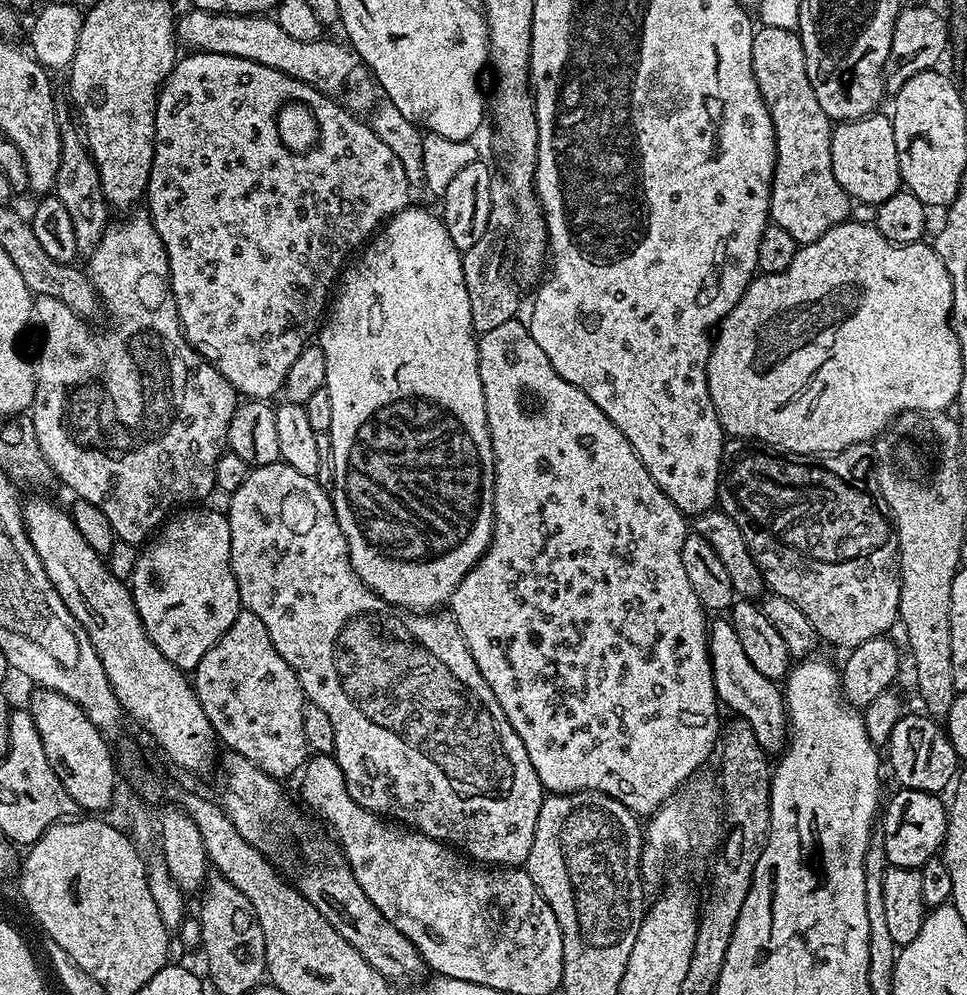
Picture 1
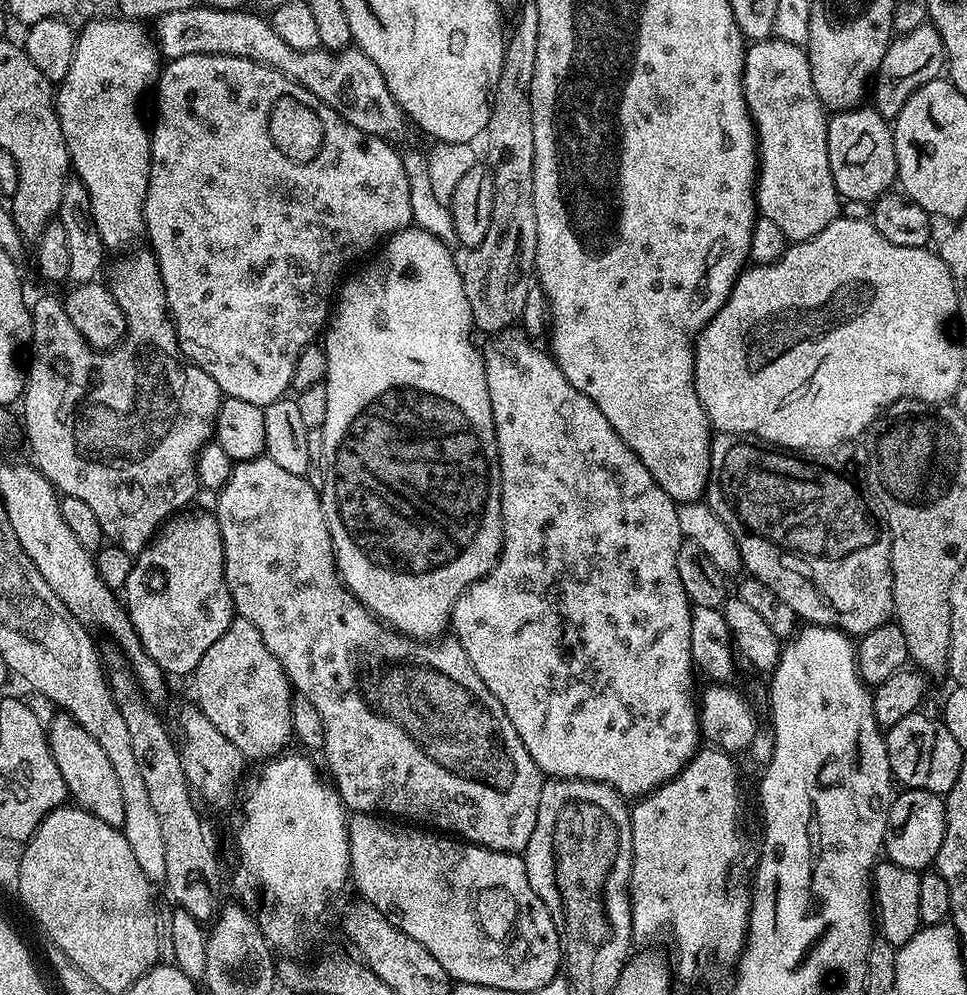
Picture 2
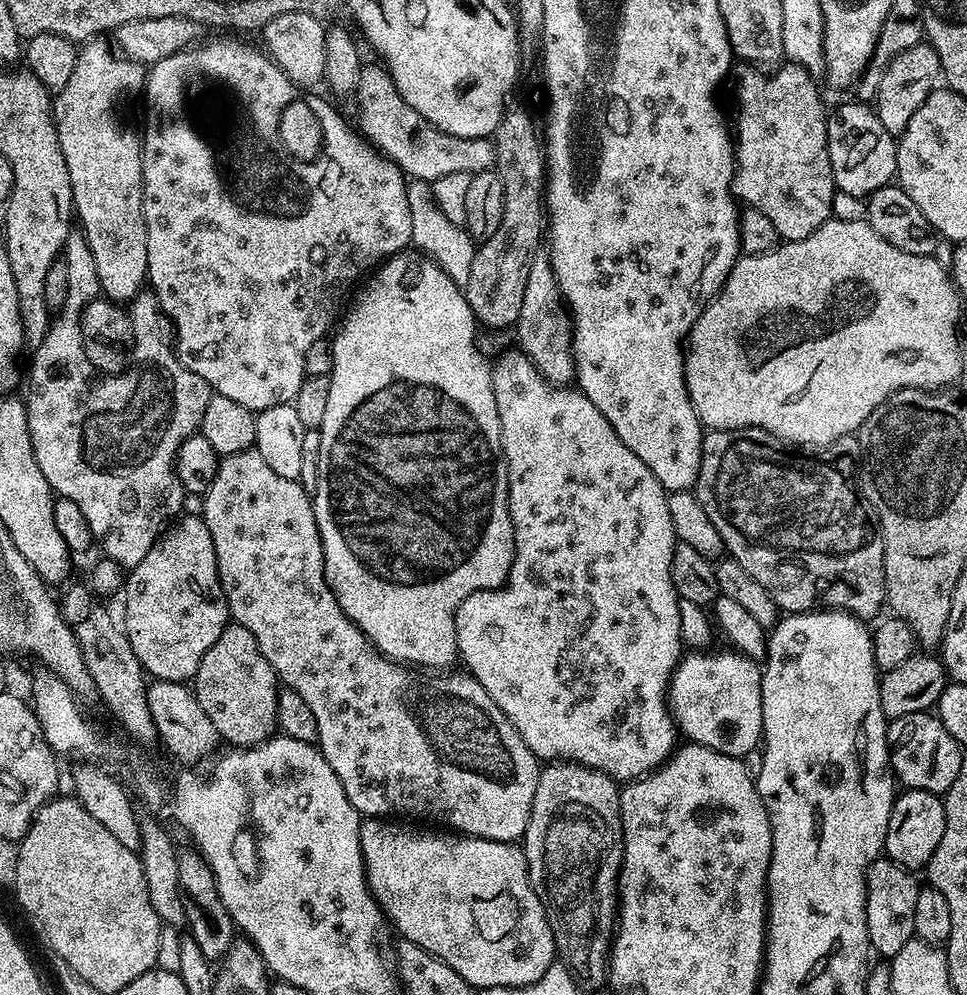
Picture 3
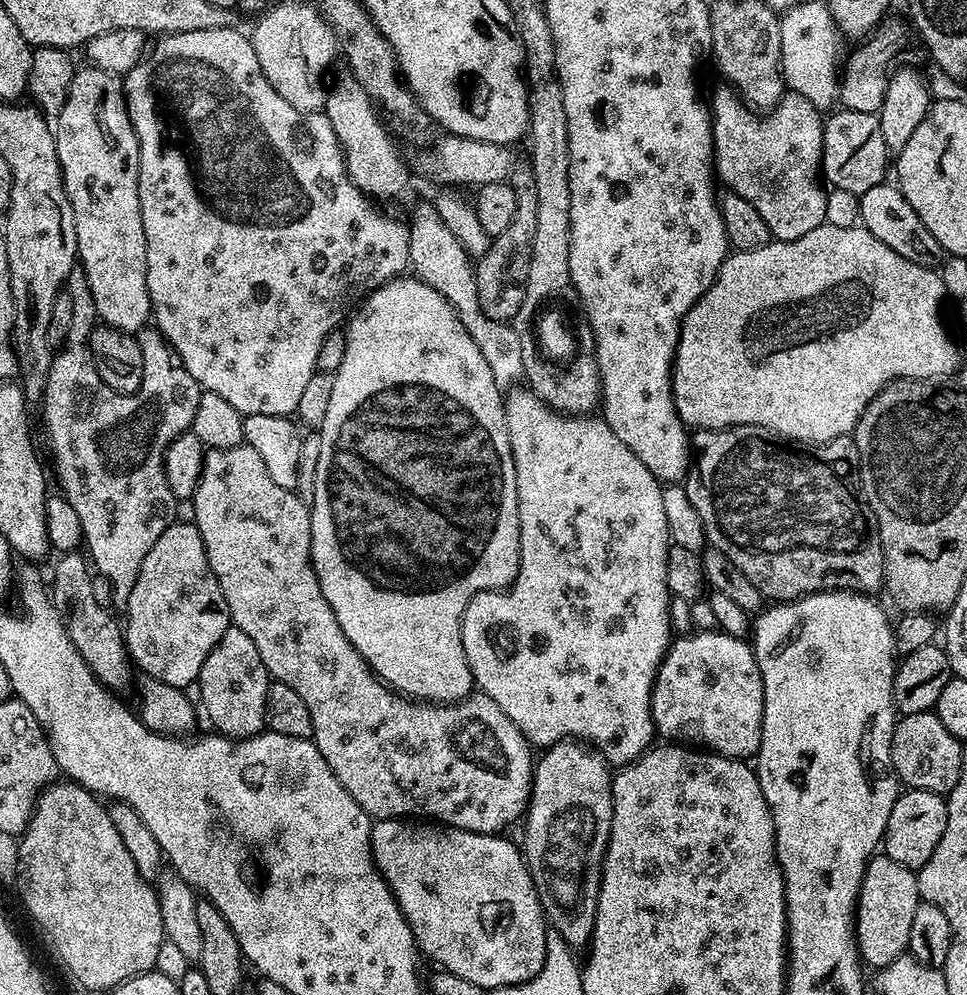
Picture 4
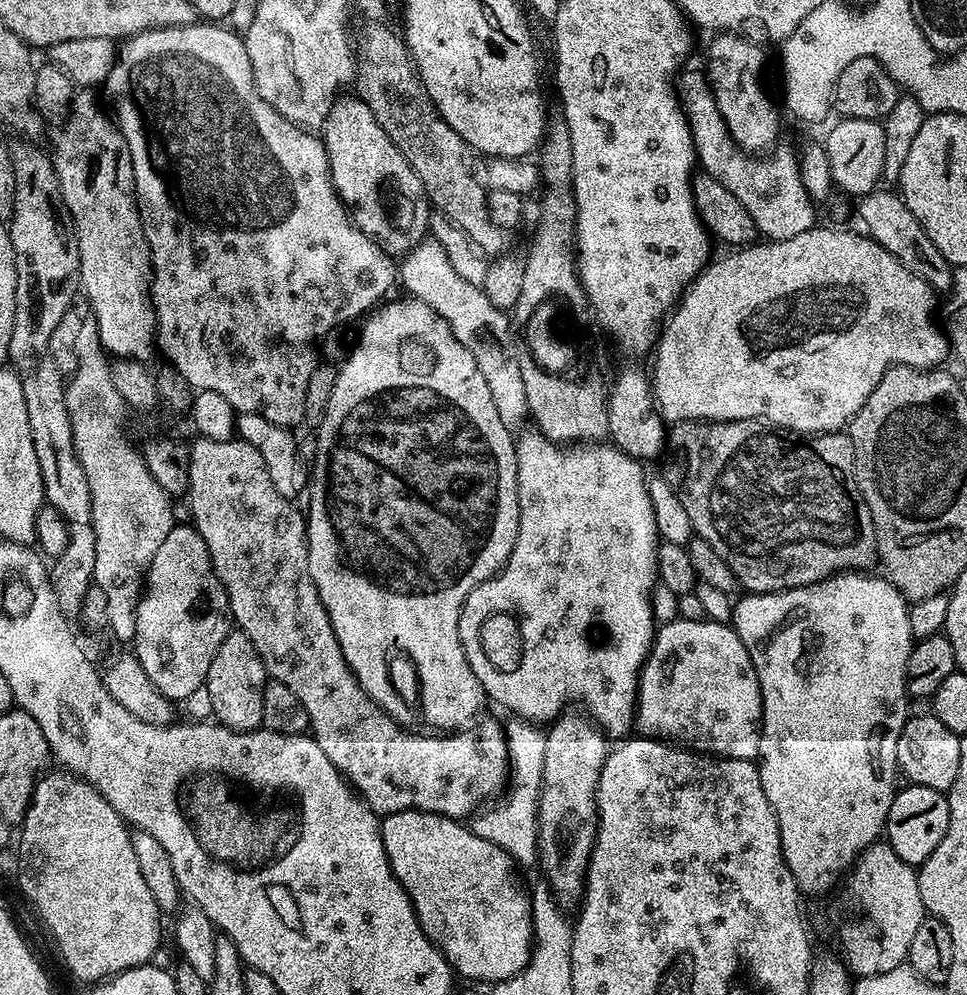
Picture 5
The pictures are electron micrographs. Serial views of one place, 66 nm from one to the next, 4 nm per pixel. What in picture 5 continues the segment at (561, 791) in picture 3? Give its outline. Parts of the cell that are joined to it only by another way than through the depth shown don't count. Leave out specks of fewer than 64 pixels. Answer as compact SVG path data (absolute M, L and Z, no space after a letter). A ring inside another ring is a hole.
M580 710L565 711L551 721L546 732L544 785L540 788L538 814L538 868L544 871L543 879L552 895L564 906L579 905L584 894L596 828L600 825L596 794L609 751L609 737Z

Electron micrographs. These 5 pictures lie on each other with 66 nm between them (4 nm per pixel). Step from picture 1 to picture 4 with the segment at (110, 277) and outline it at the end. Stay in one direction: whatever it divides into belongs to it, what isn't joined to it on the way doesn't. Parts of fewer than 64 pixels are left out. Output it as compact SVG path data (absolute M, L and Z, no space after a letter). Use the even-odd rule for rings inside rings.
M72 328L68 339L52 357L42 401L44 428L48 431L48 444L56 459L59 489L70 506L78 510L87 555L95 571L109 580L113 590L112 603L116 606L127 605L138 570L142 570L142 562L146 554L150 554L150 546L154 546L168 525L173 523L175 516L172 515L178 501L170 490L170 482L166 482L164 455L168 443L175 436L191 429L202 391L199 382L192 377L190 370L184 368L157 329L142 328L136 343L141 349L143 362L141 384L137 392L123 394L102 382L88 345L81 342Z

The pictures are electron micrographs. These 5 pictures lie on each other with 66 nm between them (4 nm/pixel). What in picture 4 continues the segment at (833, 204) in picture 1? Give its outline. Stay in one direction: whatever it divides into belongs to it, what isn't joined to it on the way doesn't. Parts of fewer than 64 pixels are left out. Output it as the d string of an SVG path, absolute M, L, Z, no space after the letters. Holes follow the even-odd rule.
M789 91L759 120L756 117L759 115L753 114L735 95L732 96L720 96L710 104L714 172L719 183L724 183L727 191L746 198L746 202L750 202L750 206L762 214L775 239L793 240L802 238L802 234L810 234L810 230L822 226L829 219L828 196L822 183L825 117L821 109L806 102L806 98L796 92Z

